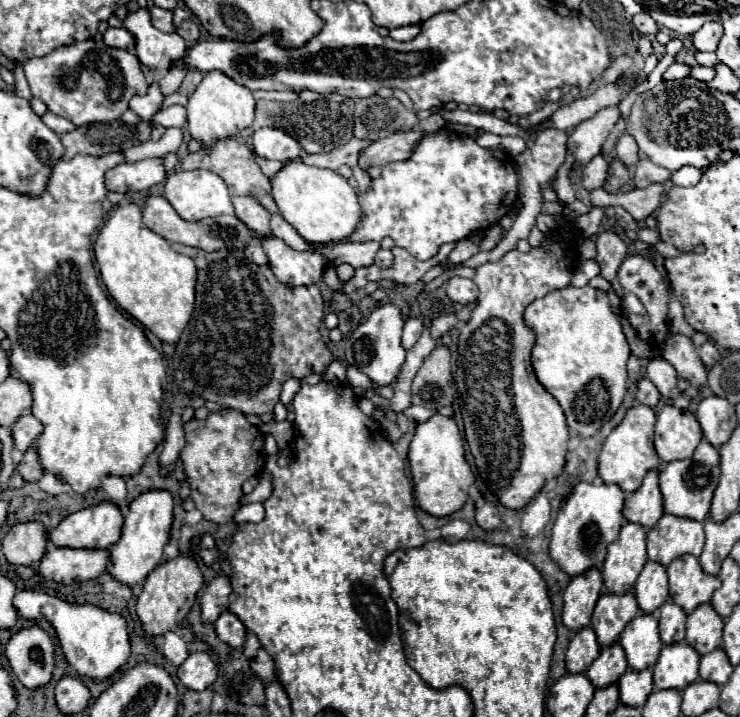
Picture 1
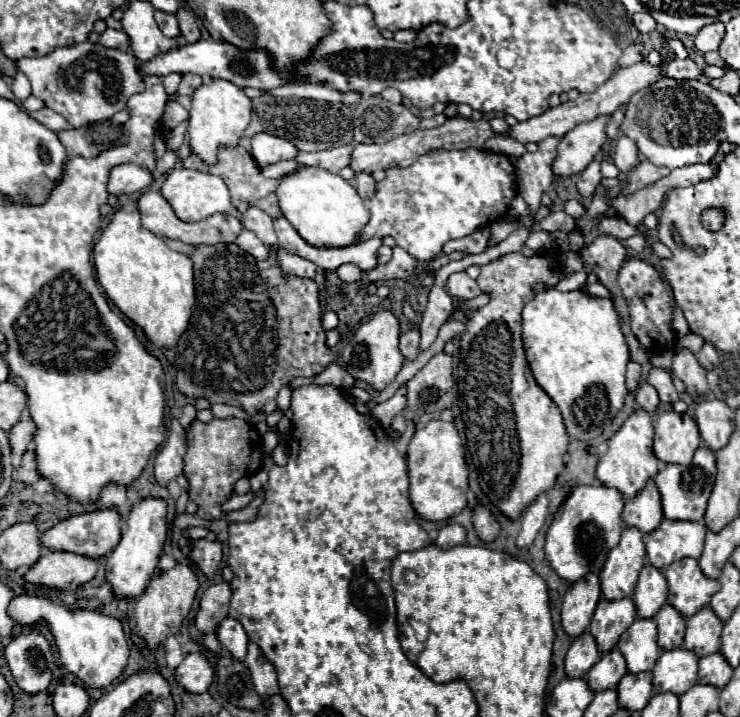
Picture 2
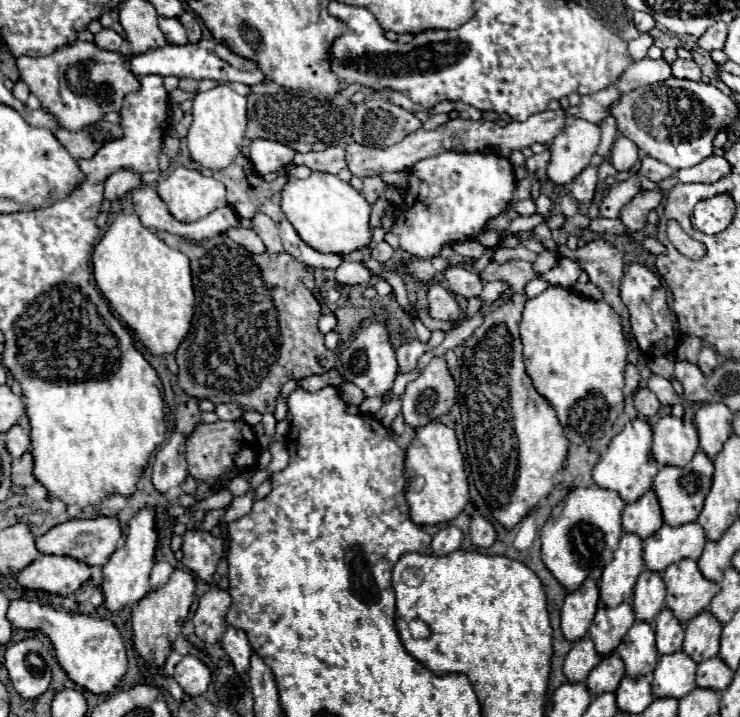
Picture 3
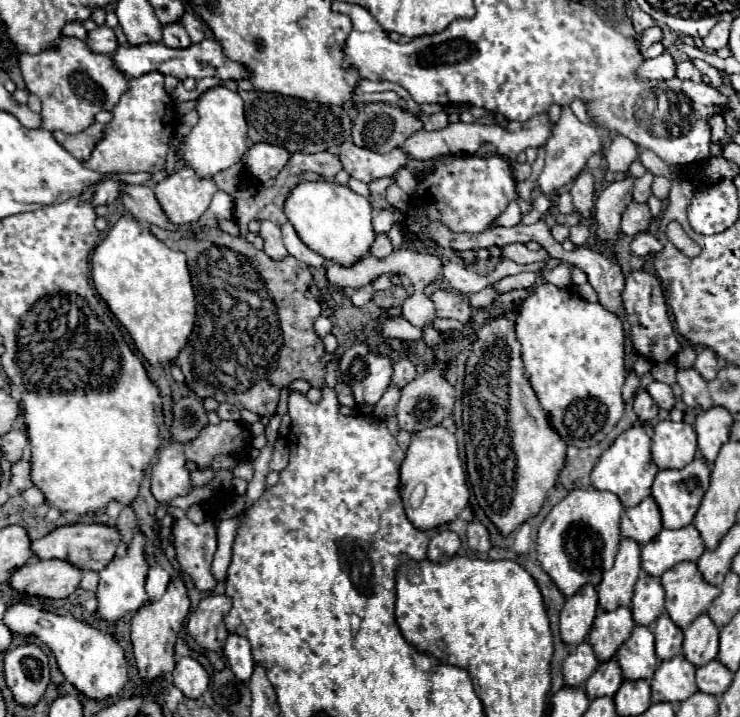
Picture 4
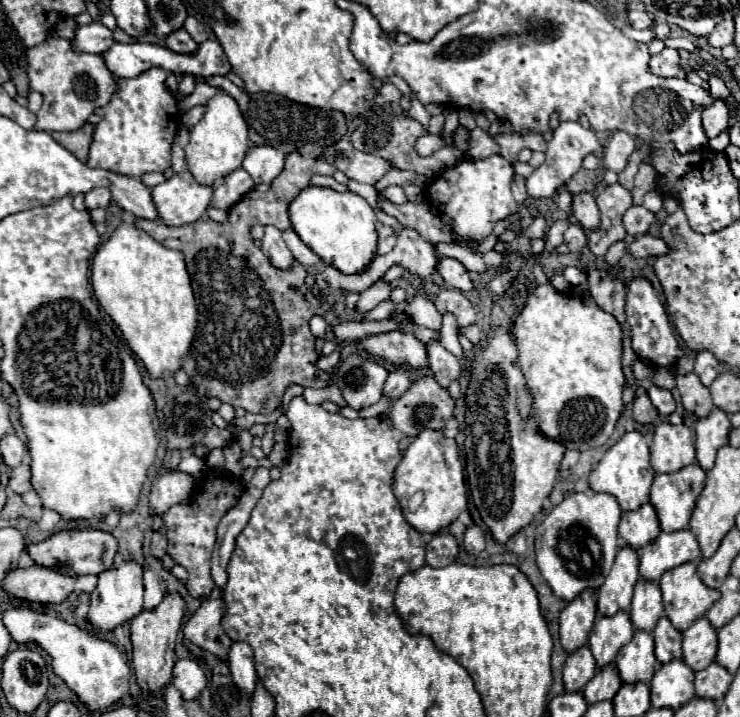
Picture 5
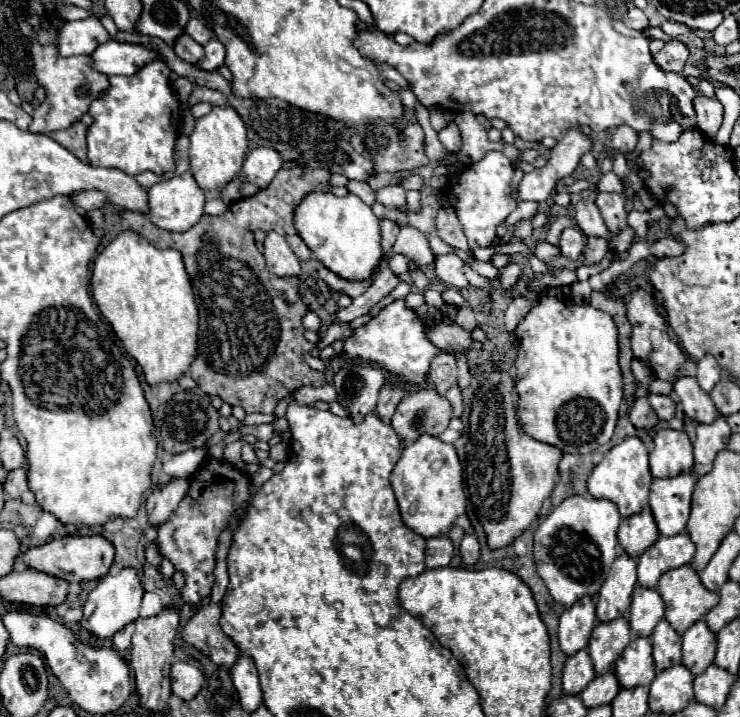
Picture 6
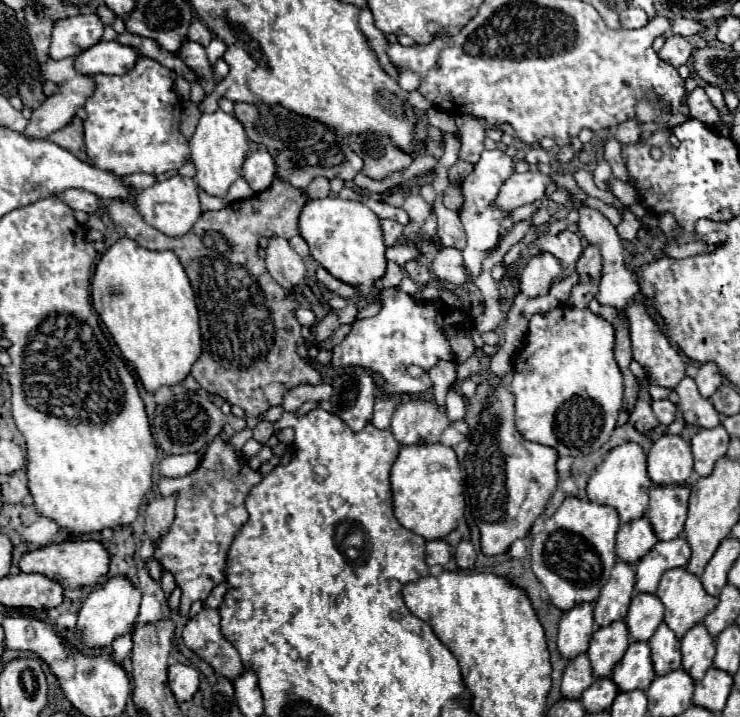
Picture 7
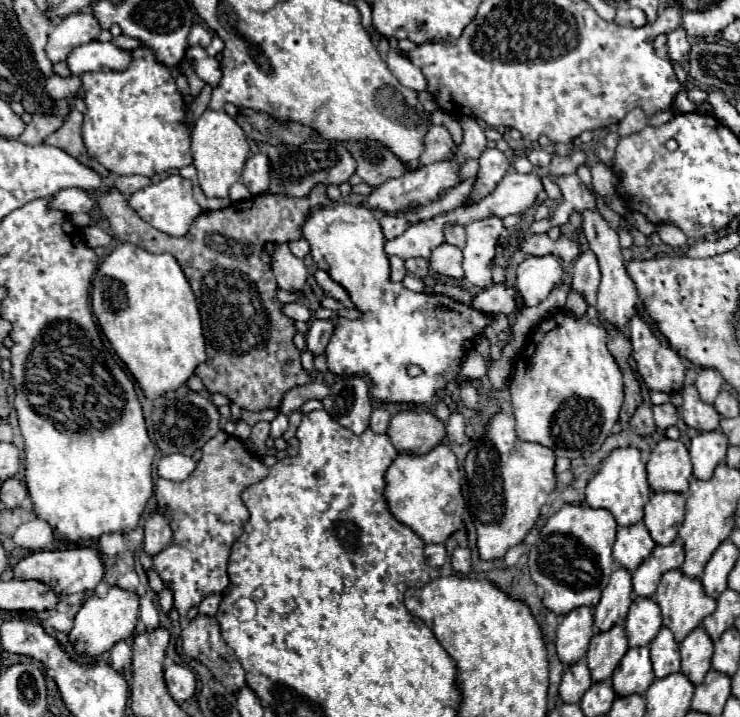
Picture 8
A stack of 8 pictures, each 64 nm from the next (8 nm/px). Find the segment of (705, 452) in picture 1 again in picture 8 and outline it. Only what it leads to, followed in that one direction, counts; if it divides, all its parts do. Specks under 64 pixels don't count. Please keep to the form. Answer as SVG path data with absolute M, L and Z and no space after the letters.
M652 492L644 508L644 526L656 544L670 544L676 540L678 528L684 522L684 494Z

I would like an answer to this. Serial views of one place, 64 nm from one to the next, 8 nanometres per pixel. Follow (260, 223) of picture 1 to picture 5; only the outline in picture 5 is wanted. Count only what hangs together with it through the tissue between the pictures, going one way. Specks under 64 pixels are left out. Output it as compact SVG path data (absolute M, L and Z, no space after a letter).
M274 226L264 228L264 238L262 238L262 252L270 260L270 264L278 270L288 270L294 264L294 256L288 250L288 246L282 240L282 234Z

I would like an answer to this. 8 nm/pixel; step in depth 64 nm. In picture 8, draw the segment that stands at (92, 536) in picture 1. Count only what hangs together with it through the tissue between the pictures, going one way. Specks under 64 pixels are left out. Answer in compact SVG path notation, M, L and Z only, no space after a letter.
M68 548L58 552L32 552L14 566L14 578L18 580L38 580L50 586L56 594L76 594L94 590L104 578L104 564L94 548Z

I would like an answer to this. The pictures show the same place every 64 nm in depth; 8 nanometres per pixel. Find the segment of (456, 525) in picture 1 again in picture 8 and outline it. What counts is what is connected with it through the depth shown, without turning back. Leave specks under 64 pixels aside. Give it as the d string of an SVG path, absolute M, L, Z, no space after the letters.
M428 544L428 546L424 548L424 556L426 556L426 560L428 560L430 566L440 568L440 566L446 562L448 552L446 552L446 548L444 548L442 544Z

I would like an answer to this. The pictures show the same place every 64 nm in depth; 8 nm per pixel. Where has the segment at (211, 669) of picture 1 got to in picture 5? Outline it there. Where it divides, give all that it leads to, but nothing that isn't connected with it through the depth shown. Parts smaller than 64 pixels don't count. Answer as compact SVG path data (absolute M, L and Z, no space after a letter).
M178 660L174 666L172 686L182 694L184 700L196 700L206 688L206 674L194 660Z

